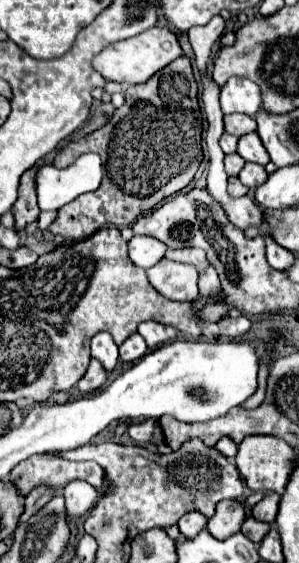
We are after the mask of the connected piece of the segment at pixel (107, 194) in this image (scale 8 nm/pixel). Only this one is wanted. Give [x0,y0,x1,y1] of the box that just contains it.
[48,56,202,240]

